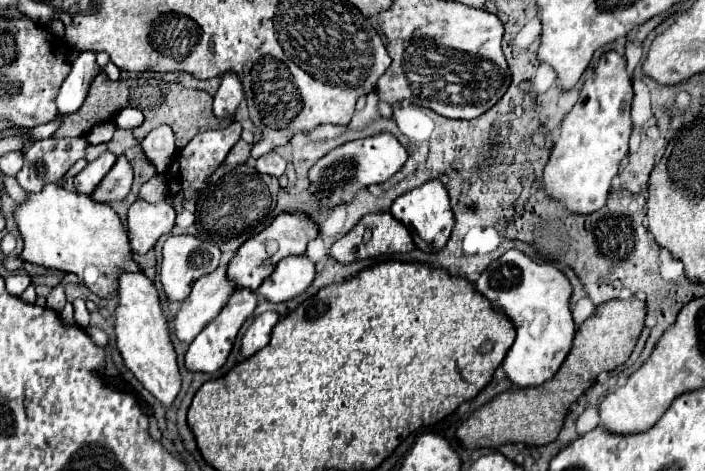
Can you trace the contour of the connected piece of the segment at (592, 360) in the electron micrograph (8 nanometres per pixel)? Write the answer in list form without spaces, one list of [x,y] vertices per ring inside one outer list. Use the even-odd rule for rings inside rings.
[[[611,300],[595,308],[595,314],[587,318],[575,332],[573,348],[565,358],[565,364],[557,374],[541,386],[533,388],[511,388],[491,402],[483,404],[475,414],[471,414],[459,428],[457,438],[467,450],[489,448],[497,450],[503,444],[527,444],[545,446],[553,442],[563,426],[569,406],[595,382],[597,374],[615,370],[627,362],[637,338],[645,324],[645,302],[633,300]]]

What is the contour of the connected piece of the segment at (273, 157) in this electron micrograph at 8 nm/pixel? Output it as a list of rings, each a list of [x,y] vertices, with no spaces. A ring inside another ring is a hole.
[[[269,152],[255,162],[255,168],[261,174],[271,174],[271,176],[279,178],[281,174],[285,174],[285,160],[277,152]]]

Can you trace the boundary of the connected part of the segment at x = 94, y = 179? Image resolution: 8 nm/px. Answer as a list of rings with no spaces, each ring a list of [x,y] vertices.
[[[105,152],[101,154],[97,160],[89,162],[87,168],[75,176],[75,188],[79,194],[87,194],[91,196],[93,190],[99,186],[101,178],[105,178],[105,174],[111,170],[111,166],[115,164],[117,156],[111,154],[111,152]]]

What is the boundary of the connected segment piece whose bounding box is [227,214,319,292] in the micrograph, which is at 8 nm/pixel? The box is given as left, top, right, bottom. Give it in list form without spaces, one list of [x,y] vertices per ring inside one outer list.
[[[279,214],[261,234],[249,238],[233,256],[233,260],[227,266],[227,280],[231,280],[237,288],[247,288],[251,292],[261,286],[261,280],[265,276],[273,274],[273,268],[277,262],[281,262],[285,256],[291,254],[305,254],[307,244],[317,238],[317,226],[305,216],[305,214]]]

